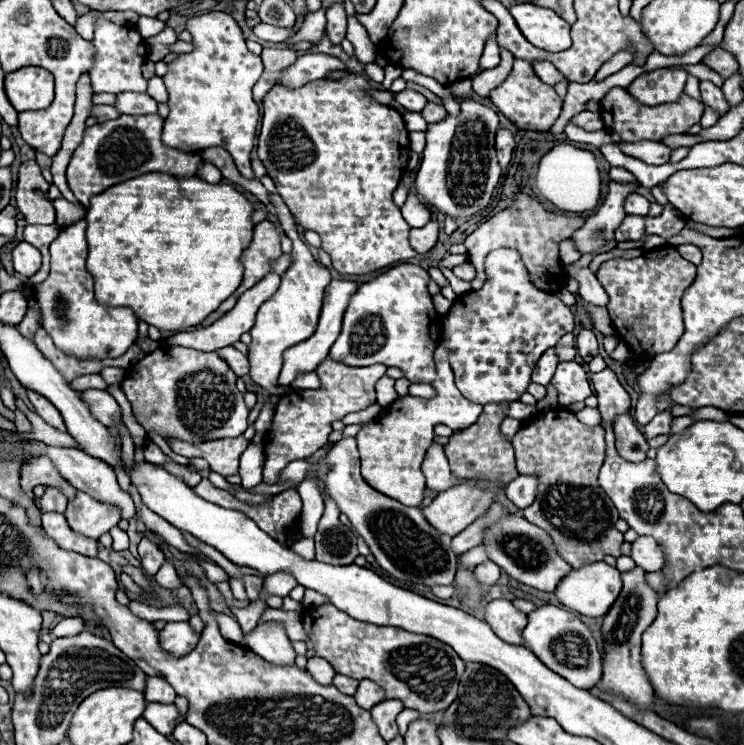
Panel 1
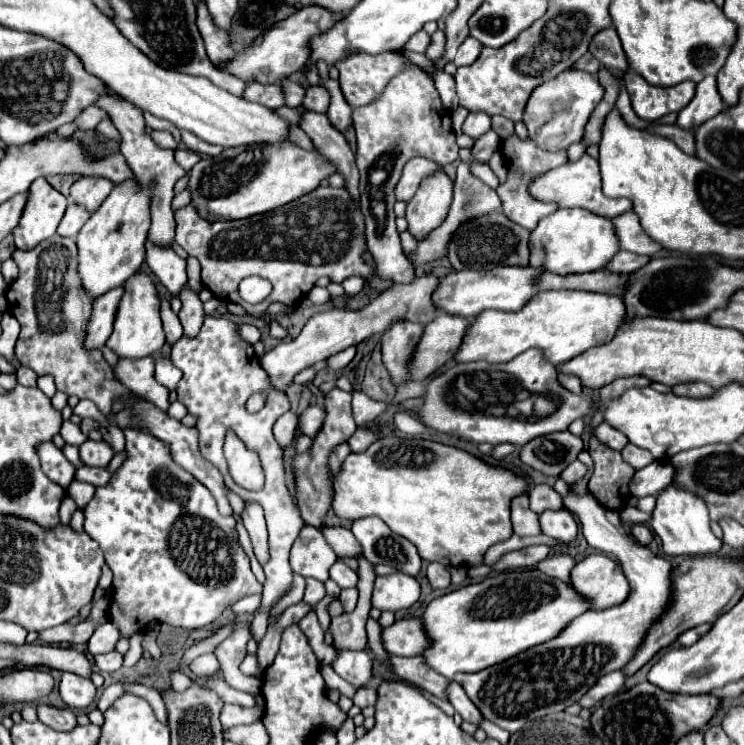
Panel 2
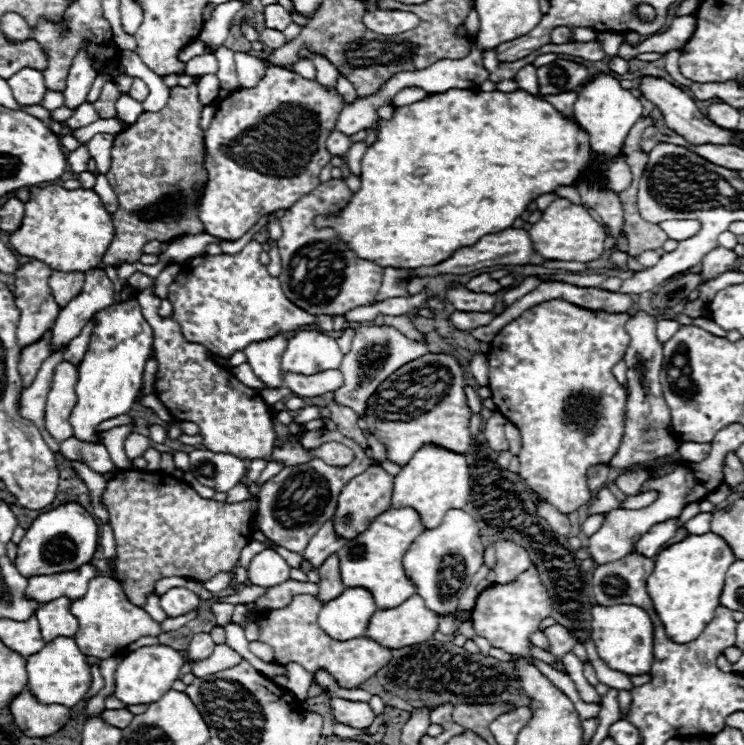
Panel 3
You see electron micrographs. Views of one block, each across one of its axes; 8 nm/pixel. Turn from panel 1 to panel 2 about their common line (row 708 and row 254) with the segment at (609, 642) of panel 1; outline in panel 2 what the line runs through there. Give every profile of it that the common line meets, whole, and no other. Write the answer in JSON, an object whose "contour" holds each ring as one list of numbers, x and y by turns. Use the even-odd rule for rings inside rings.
{"contour":[[628,210,628,214,620,214,612,222,616,226,616,234,618,234,622,250,636,252,636,254,646,254,646,256,654,256,656,252,662,250,662,246,658,242,654,242,642,230,640,220,638,220,638,216,632,210]]}

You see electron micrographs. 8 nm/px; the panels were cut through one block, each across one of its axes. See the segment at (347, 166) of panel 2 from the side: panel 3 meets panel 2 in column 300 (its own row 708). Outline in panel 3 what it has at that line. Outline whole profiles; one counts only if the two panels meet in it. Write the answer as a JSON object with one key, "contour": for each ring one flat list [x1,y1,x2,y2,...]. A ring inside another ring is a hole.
{"contour":[[120,708,120,710,106,710,106,712,104,712,104,718,106,718,108,722,112,722,112,726,126,728,126,726,132,722,134,714,132,714,128,708]]}

